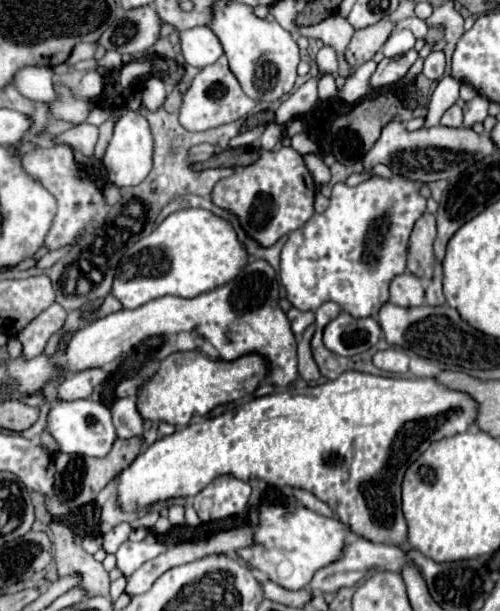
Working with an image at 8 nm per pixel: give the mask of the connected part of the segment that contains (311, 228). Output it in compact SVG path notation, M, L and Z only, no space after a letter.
M401 174L391 178L371 176L353 188L347 184L335 184L329 208L323 214L313 214L305 226L291 232L287 244L283 246L279 276L287 292L287 300L299 310L317 310L323 302L331 300L355 318L375 318L381 306L389 302L389 282L397 274L405 272L407 240L415 220L423 216L427 204L427 200L421 196L421 186L423 182L409 180Z

